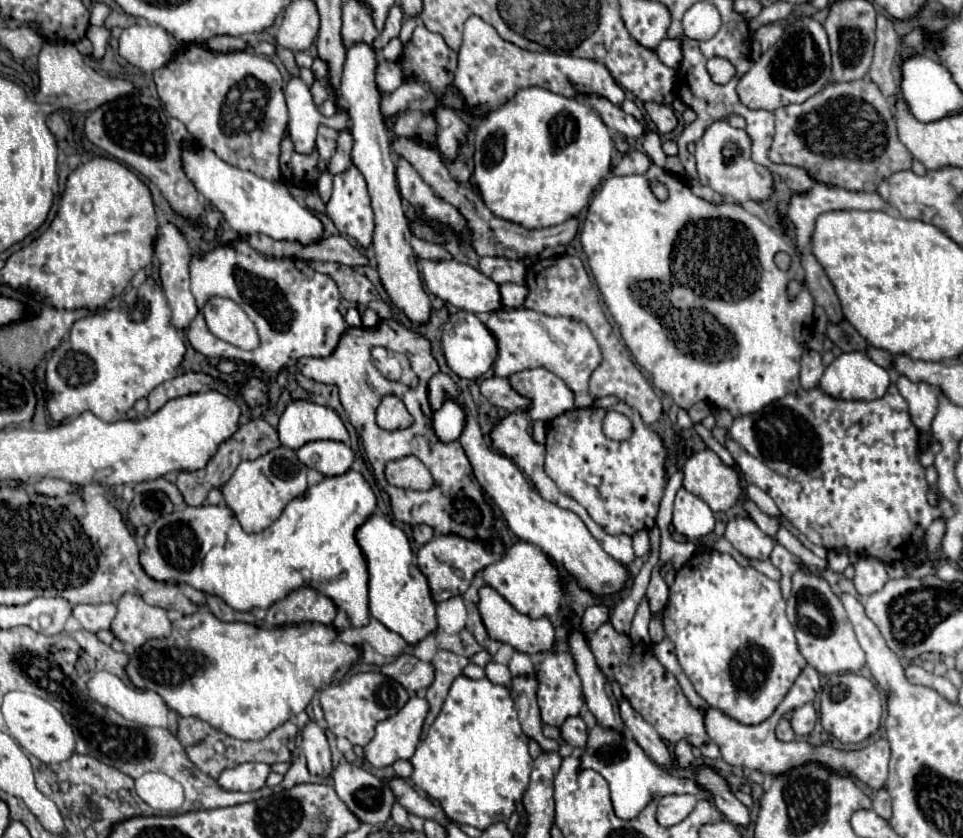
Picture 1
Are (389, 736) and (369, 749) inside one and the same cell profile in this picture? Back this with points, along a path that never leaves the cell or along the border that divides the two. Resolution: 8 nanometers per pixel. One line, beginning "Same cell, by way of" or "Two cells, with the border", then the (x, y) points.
Same cell, by way of (379, 740)

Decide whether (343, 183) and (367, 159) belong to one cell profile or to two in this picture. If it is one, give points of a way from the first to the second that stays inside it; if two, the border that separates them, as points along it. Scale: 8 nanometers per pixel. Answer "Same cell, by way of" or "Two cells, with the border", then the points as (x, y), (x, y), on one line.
Two cells, with the border (353, 165), (364, 176), (371, 198), (371, 211), (374, 213), (375, 224), (371, 248)

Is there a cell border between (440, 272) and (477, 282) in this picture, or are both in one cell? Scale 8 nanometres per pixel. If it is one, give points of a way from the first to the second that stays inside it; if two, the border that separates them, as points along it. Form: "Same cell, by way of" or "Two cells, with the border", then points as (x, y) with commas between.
Same cell, by way of (459, 271)

